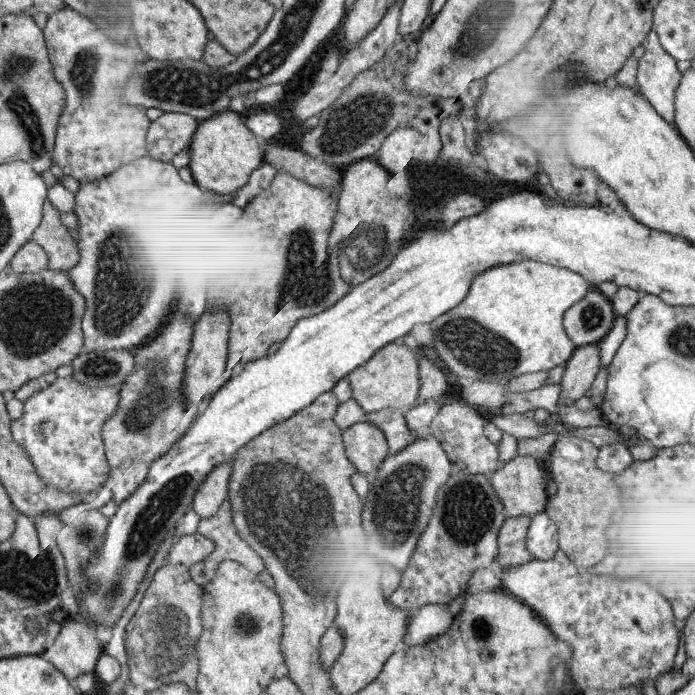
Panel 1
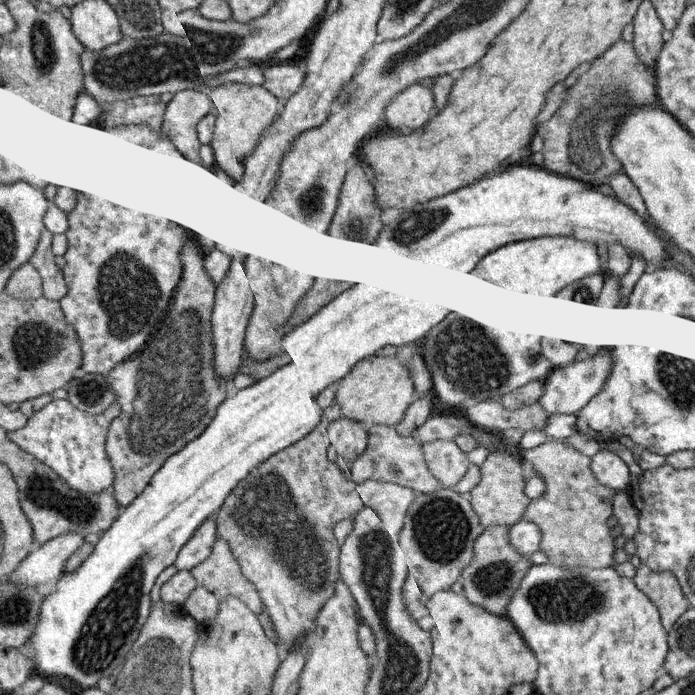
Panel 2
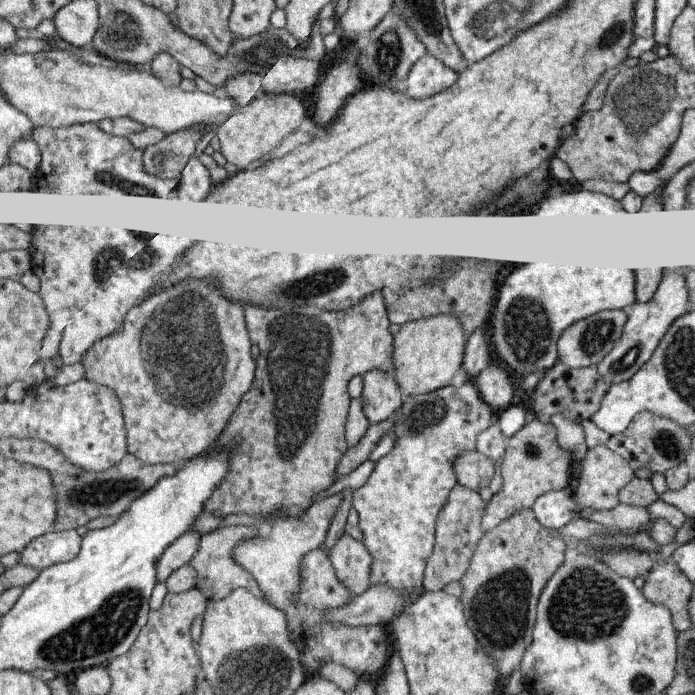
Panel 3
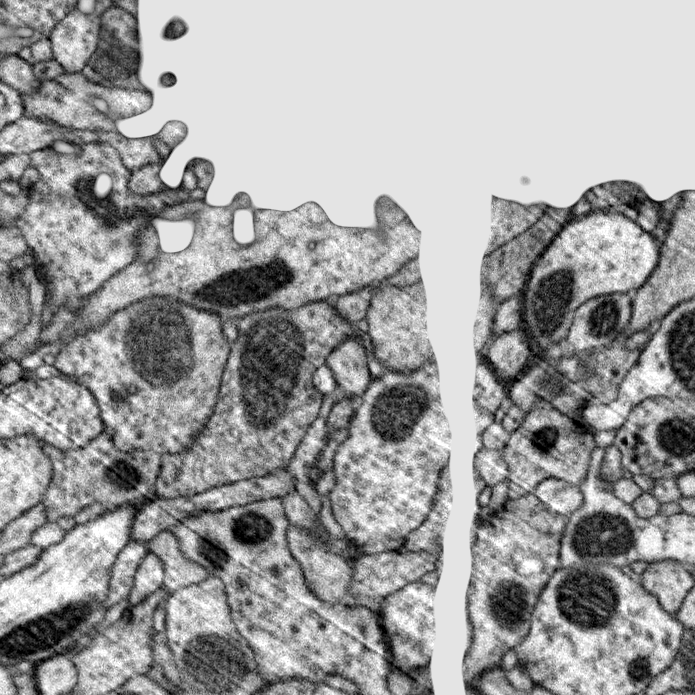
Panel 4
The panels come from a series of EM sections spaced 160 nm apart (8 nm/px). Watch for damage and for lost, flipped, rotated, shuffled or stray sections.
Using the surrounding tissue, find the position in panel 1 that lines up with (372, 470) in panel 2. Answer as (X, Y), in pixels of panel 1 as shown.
(391, 450)

